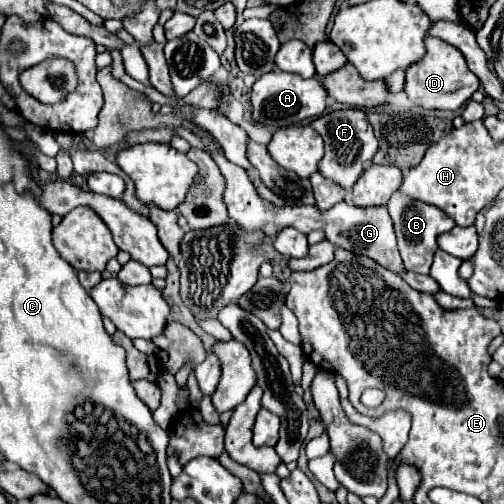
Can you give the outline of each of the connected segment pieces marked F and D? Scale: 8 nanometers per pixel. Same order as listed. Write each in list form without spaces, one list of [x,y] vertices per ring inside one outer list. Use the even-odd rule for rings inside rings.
[[[342,109],[342,111],[332,111],[328,115],[322,115],[312,121],[312,127],[322,135],[326,153],[318,165],[318,171],[324,179],[334,181],[340,185],[348,195],[352,193],[354,183],[364,171],[364,165],[372,161],[376,155],[378,141],[372,133],[372,125],[366,121],[366,113],[362,109]]]
[[[426,37],[424,43],[426,43],[426,55],[422,57],[422,61],[406,69],[406,87],[404,87],[406,95],[410,99],[418,99],[424,109],[448,109],[448,111],[460,109],[480,87],[476,75],[470,73],[458,49],[446,45],[446,41],[438,41],[438,37]]]

